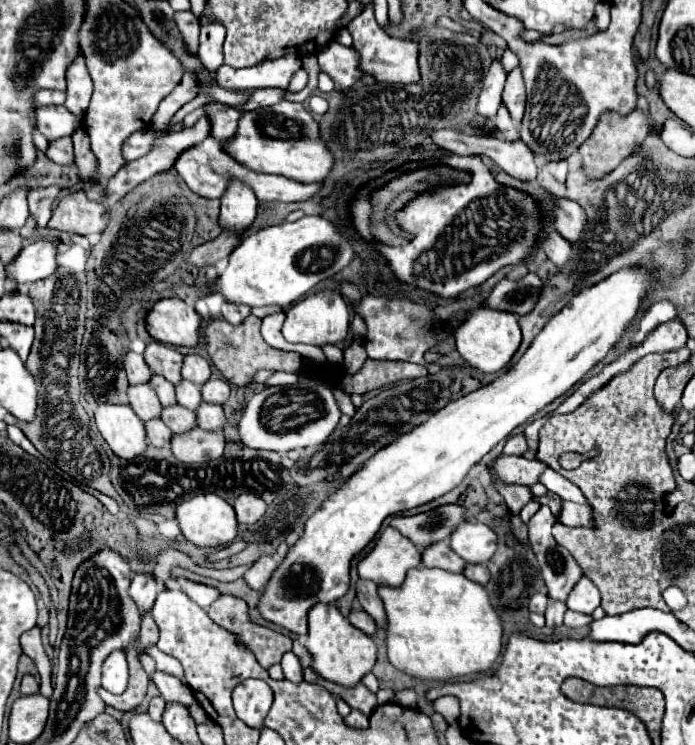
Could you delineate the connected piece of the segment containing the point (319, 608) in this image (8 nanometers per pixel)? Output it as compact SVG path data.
M315 603L309 609L309 635L305 641L305 647L309 649L309 653L313 655L313 669L339 685L345 687L353 687L361 681L361 677L365 673L371 671L373 663L375 663L375 655L377 655L377 647L373 643L373 639L365 633L361 633L361 629L353 627L347 617L341 615L341 611L337 609L335 603Z

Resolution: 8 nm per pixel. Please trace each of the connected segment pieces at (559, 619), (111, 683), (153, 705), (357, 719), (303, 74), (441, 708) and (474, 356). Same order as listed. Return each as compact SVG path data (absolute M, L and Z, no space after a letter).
M549 599L549 605L547 605L547 611L545 611L545 619L547 619L547 627L559 627L563 623L563 613L567 611L565 603L559 603L559 601L553 601Z
M113 651L105 659L101 685L103 685L103 689L119 695L127 689L127 681L129 681L129 665L127 665L125 653L123 651Z
M153 697L151 703L149 703L149 717L153 721L161 721L163 709L165 709L165 699L163 697Z
M353 709L353 711L345 717L345 721L347 721L347 725L351 725L351 727L367 727L369 717L367 717L365 713L361 713L361 711Z
M301 67L295 75L293 75L293 79L291 79L291 83L289 83L289 91L293 91L293 93L297 93L297 91L301 91L305 85L307 85L307 81L309 81L309 75L307 75L307 69L305 67Z
M453 695L439 697L439 699L434 702L434 711L443 713L449 725L456 724L459 719L459 699L453 697Z
M477 309L477 313L473 313L473 317L469 317L469 321L465 321L465 325L457 329L455 341L459 355L471 367L475 367L481 373L497 373L511 361L511 357L519 349L521 329L513 313L497 313L495 309Z

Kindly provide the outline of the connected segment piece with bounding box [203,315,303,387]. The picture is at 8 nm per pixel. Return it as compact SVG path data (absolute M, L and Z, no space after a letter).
M249 315L239 327L229 325L225 319L215 319L204 329L203 339L207 352L213 365L221 371L221 375L237 387L245 387L253 383L253 377L261 369L273 369L273 371L295 371L301 367L301 355L299 353L285 353L265 343L261 337L261 319L255 315Z

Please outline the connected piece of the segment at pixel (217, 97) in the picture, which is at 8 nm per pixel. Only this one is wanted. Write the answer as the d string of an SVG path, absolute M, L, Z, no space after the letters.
M218 85L213 86L213 89L208 93L199 93L194 99L186 103L177 113L173 116L170 123L179 123L190 112L197 109L198 106L203 106L209 102L220 102L227 105L233 105L233 107L239 107L239 105L245 105L251 97L251 89L245 89L245 91L231 92L221 89Z

